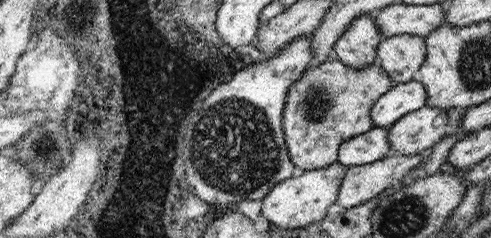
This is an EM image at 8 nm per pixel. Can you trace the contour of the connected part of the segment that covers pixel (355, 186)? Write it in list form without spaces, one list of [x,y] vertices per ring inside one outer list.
[[[432,149],[424,150],[414,155],[401,155],[399,153],[390,153],[380,161],[361,166],[349,166],[348,172],[345,173],[344,181],[340,186],[340,195],[336,203],[346,209],[367,203],[385,190],[400,184],[406,176],[418,166],[422,165],[424,158],[432,153]]]

